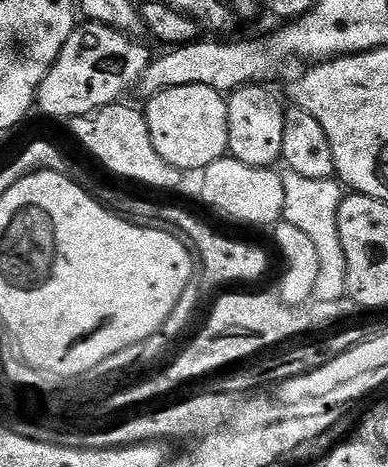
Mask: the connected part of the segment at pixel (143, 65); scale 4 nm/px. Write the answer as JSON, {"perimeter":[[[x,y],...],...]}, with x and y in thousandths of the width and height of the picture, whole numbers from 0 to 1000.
{"perimeter":[[[229,47],[227,51],[201,54],[196,62],[191,62],[188,75],[173,86],[173,94],[162,94],[162,103],[147,122],[147,135],[126,148],[126,158],[111,171],[106,186],[98,188],[95,216],[90,221],[93,233],[98,238],[106,233],[108,240],[126,253],[170,253],[170,257],[186,257],[191,253],[222,251],[258,236],[263,227],[286,227],[309,221],[314,212],[320,212],[312,208],[317,208],[330,193],[340,195],[345,186],[351,186],[353,178],[361,176],[369,154],[379,154],[379,146],[389,131],[389,113],[384,116],[381,103],[374,101],[369,92],[353,88],[363,86],[345,86],[335,79],[335,75],[322,73],[317,66],[307,66],[294,58],[263,56],[250,47]]]}

